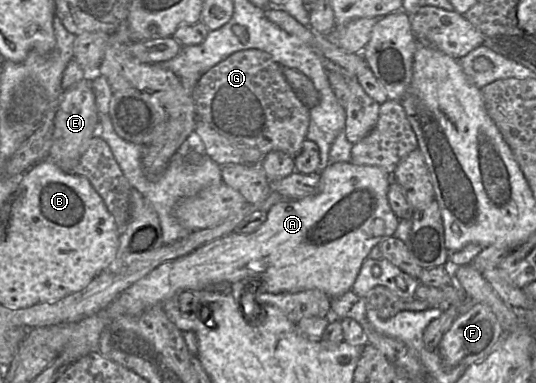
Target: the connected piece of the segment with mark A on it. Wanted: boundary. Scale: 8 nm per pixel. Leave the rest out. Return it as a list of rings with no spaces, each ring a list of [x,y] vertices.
[[[350,162],[329,164],[320,172],[319,187],[315,194],[301,199],[286,200],[272,206],[261,227],[251,234],[232,232],[206,243],[192,252],[166,261],[143,278],[121,292],[107,307],[78,322],[45,326],[53,330],[51,347],[60,354],[67,354],[74,360],[99,351],[100,336],[104,328],[121,315],[138,316],[155,305],[161,305],[178,292],[184,290],[205,290],[215,285],[233,284],[245,279],[245,284],[254,284],[260,293],[296,293],[318,289],[330,298],[350,290],[371,249],[383,239],[394,236],[399,218],[392,211],[387,193],[392,175],[377,166],[356,165]]]

